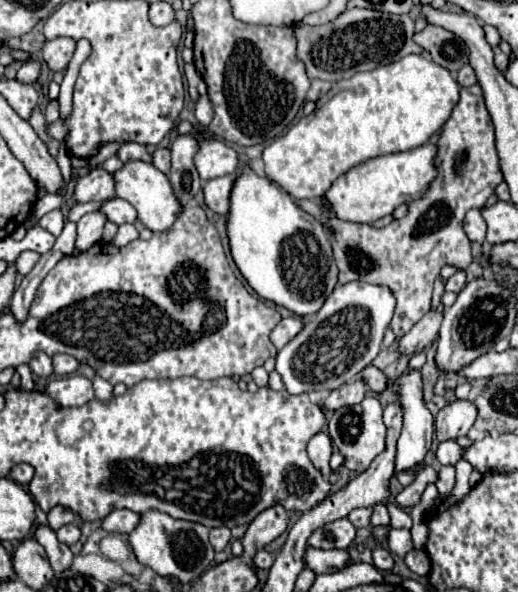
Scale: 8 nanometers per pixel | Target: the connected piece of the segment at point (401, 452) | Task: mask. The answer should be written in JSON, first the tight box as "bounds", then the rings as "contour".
{"bounds":[395,370,435,474],"contour":[[[409,370],[409,372],[401,374],[395,390],[399,392],[399,402],[403,404],[403,430],[401,430],[401,436],[397,440],[397,456],[395,456],[395,472],[401,474],[409,468],[415,468],[417,464],[421,464],[425,460],[425,454],[431,448],[431,438],[433,438],[435,426],[433,426],[433,416],[423,402],[419,370]]]}

